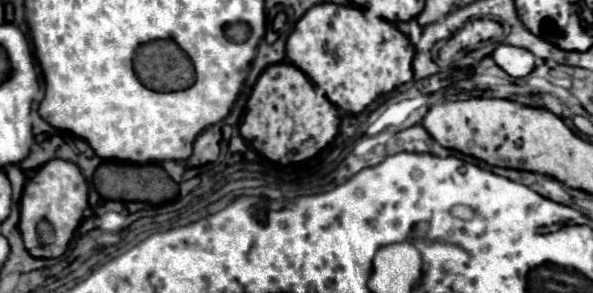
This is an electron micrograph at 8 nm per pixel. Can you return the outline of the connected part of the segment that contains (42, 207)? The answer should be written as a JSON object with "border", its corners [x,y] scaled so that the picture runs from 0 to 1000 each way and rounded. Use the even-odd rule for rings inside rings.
{"border":[[[88,543],[78,563],[71,563],[57,611],[51,611],[40,638],[40,666],[34,686],[34,795],[40,816],[40,836],[54,877],[101,877],[121,816],[125,782],[135,768],[142,713],[148,706],[148,631],[132,577],[132,563],[108,549],[108,543]],[[78,747],[91,775],[91,836],[71,836],[61,802],[64,761]]]}

